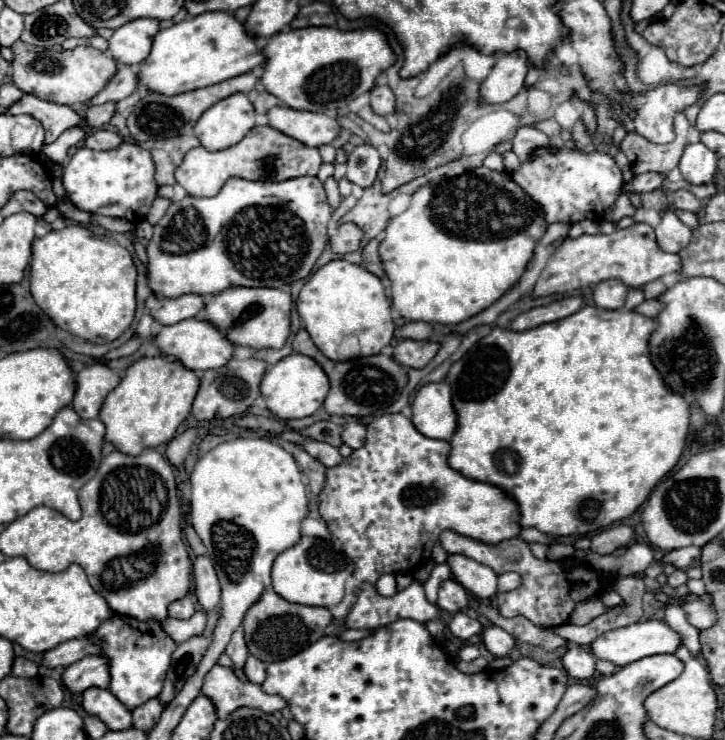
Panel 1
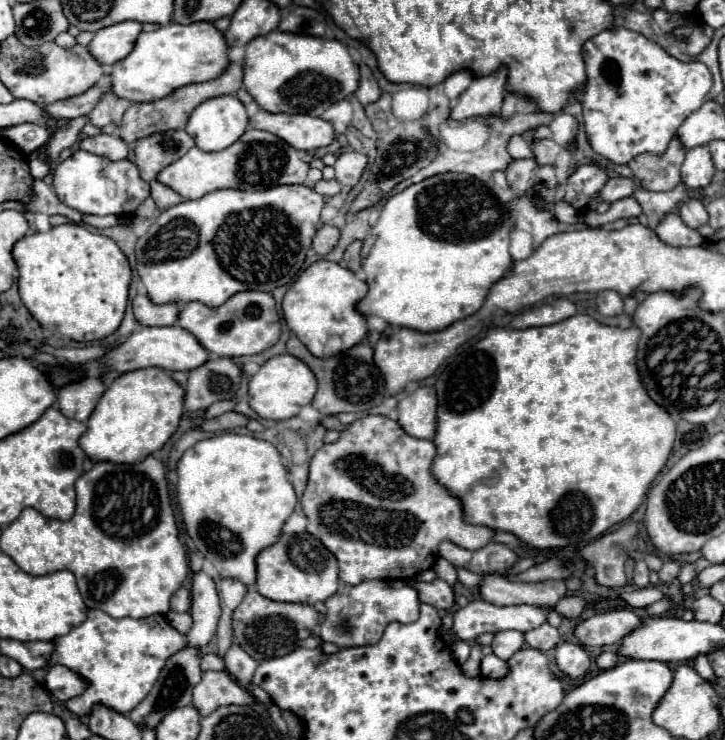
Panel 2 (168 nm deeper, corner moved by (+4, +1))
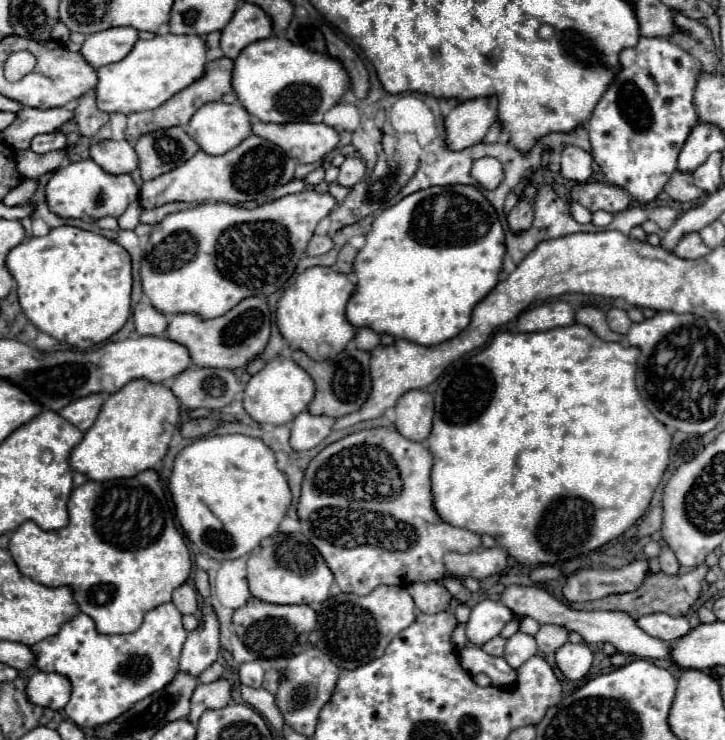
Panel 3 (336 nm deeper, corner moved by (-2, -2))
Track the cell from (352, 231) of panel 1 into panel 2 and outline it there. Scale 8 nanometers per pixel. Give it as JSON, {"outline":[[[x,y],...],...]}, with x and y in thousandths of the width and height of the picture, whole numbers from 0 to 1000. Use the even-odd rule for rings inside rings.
{"outline":[[[444,305],[444,308],[436,314],[433,324],[430,324],[430,338],[433,338],[436,343],[447,346],[447,343],[452,343],[452,341],[463,332],[466,322],[469,322],[469,311],[466,311],[466,308],[461,308],[461,305]]]}

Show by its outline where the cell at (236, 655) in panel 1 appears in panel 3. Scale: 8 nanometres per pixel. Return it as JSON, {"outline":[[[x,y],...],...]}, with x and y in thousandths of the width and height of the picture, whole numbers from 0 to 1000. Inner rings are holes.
{"outline":[[[342,893],[342,896],[334,896],[328,901],[328,915],[331,915],[331,923],[356,931],[356,928],[361,928],[364,904],[353,893]]]}

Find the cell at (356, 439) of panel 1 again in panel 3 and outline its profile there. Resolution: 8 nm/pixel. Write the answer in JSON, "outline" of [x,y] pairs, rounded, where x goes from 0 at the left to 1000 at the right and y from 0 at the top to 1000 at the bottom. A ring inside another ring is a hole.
{"outline":[[[425,555],[414,558],[414,564],[406,566],[403,572],[403,591],[400,591],[400,601],[408,607],[408,609],[419,609],[419,607],[430,607],[436,604],[439,599],[444,599],[458,577],[461,577],[461,564],[433,564],[428,561]]]}

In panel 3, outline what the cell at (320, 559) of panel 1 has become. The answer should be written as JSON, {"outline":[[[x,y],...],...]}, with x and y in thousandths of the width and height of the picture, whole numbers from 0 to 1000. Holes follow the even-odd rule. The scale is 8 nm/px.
{"outline":[[[381,720],[370,731],[359,736],[345,753],[342,753],[342,791],[345,801],[367,815],[386,815],[386,818],[406,818],[406,815],[441,815],[455,807],[455,793],[461,791],[461,774],[439,747],[439,742],[422,728],[419,720]]]}

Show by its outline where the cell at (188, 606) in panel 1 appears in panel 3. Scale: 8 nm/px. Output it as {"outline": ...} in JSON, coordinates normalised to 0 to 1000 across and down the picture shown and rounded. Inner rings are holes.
{"outline":[[[259,788],[248,791],[240,804],[237,804],[237,815],[243,818],[243,823],[257,831],[257,828],[270,828],[273,823],[273,809],[270,809],[270,796],[262,793]]]}

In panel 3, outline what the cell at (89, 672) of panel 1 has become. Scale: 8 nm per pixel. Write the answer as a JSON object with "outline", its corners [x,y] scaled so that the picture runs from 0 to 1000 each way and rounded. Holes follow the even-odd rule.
{"outline":[[[50,907],[39,918],[39,942],[44,942],[44,950],[50,953],[61,953],[80,961],[97,947],[97,936],[99,923],[83,909]]]}

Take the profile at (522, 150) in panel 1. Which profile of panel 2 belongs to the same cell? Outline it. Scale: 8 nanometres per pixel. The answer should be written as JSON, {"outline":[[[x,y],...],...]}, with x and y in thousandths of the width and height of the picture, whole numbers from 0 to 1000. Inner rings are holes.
{"outline":[[[742,189],[742,192],[734,192],[734,205],[737,205],[737,214],[739,214],[739,222],[742,224],[750,224],[750,222],[767,222],[767,214],[770,208],[775,205],[778,200],[772,195],[767,195],[764,189]]]}

